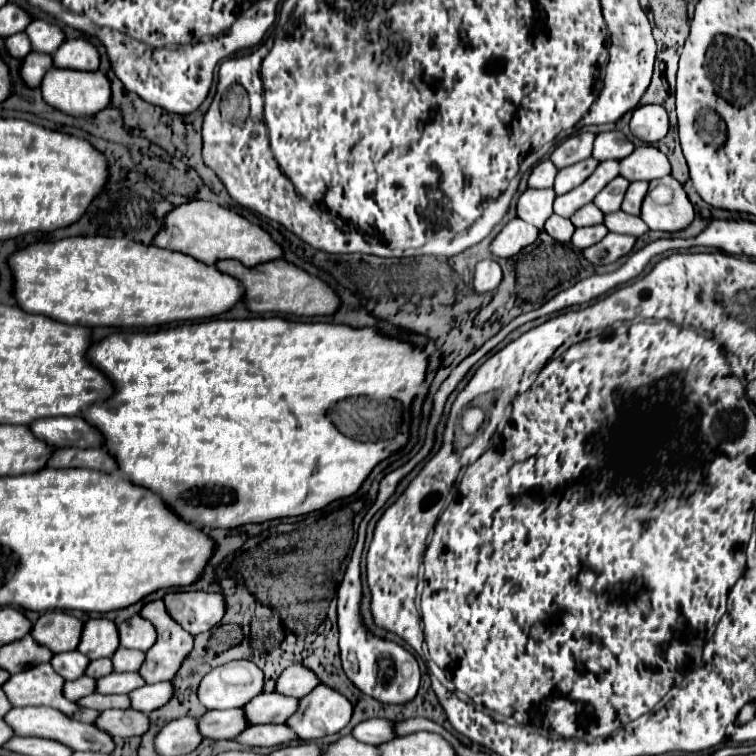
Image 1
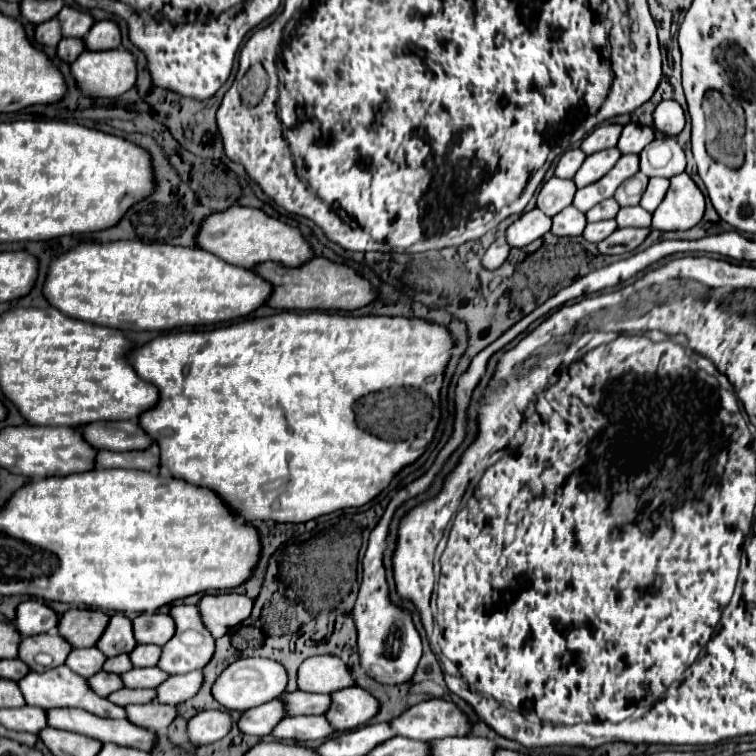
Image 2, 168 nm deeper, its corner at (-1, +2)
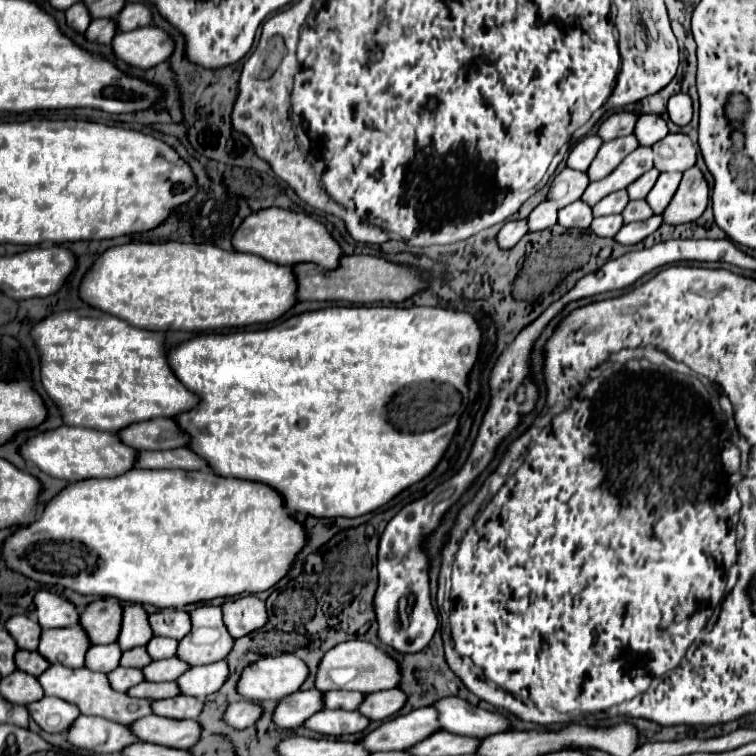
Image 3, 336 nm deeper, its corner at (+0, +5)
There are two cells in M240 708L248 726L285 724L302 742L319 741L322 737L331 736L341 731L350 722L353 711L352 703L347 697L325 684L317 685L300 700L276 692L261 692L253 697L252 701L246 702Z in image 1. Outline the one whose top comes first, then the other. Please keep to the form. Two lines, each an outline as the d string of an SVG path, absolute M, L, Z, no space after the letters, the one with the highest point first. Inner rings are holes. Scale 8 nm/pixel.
M319 684L298 700L297 709L284 724L302 742L314 742L345 728L352 711L352 703L347 697Z
M261 692L240 706L248 726L260 724L284 724L294 710L297 709L298 699L287 697L276 692Z

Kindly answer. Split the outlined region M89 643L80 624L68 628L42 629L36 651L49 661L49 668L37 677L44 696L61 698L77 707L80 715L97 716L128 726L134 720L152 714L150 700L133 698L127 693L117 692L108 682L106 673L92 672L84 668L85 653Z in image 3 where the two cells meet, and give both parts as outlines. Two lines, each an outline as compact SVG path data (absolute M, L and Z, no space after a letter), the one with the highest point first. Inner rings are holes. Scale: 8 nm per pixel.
M78 623L68 628L42 629L36 651L46 658L50 665L58 663L69 668L81 668L84 667L84 657L89 646L92 644L89 643L84 628Z
M52 664L37 677L44 696L61 698L77 707L80 715L97 716L128 726L134 720L152 714L150 700L133 698L127 693L117 692L108 682L106 673L92 672L87 668L69 668L62 664Z

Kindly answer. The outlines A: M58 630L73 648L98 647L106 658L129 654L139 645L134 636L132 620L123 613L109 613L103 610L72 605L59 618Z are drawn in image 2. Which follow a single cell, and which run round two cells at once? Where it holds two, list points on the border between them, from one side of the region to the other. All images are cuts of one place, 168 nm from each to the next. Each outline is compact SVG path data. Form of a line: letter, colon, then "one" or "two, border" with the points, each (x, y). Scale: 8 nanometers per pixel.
A: two, border (112, 613), (104, 630), (95, 646)

